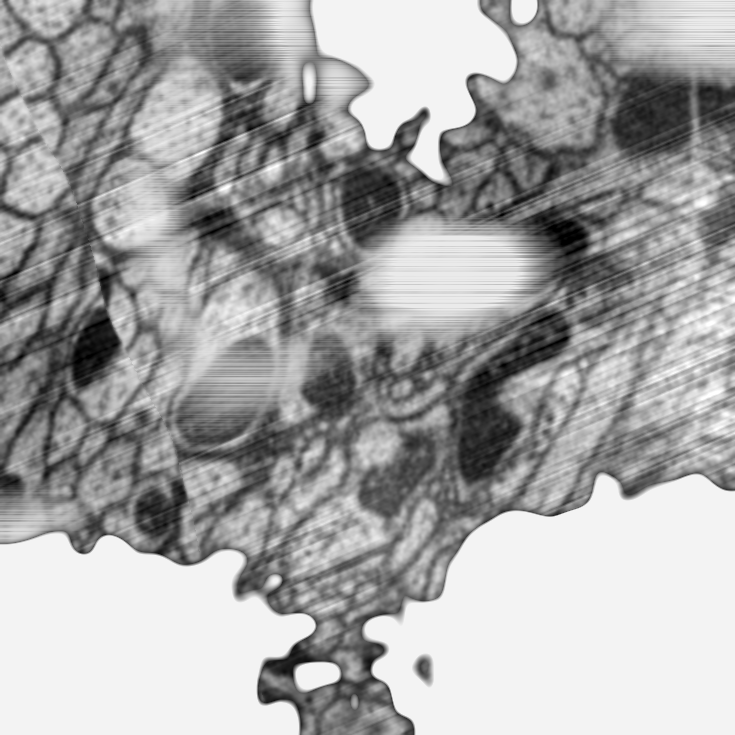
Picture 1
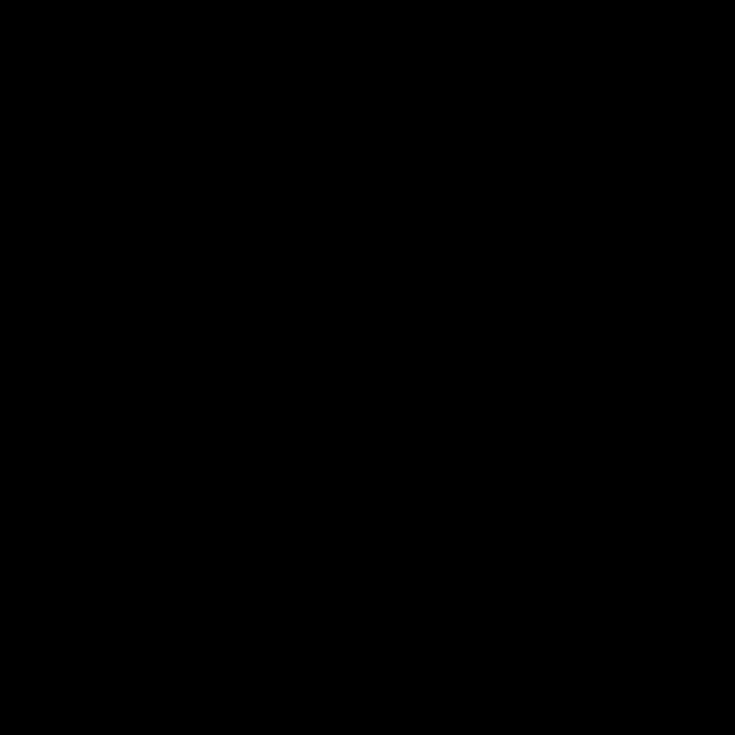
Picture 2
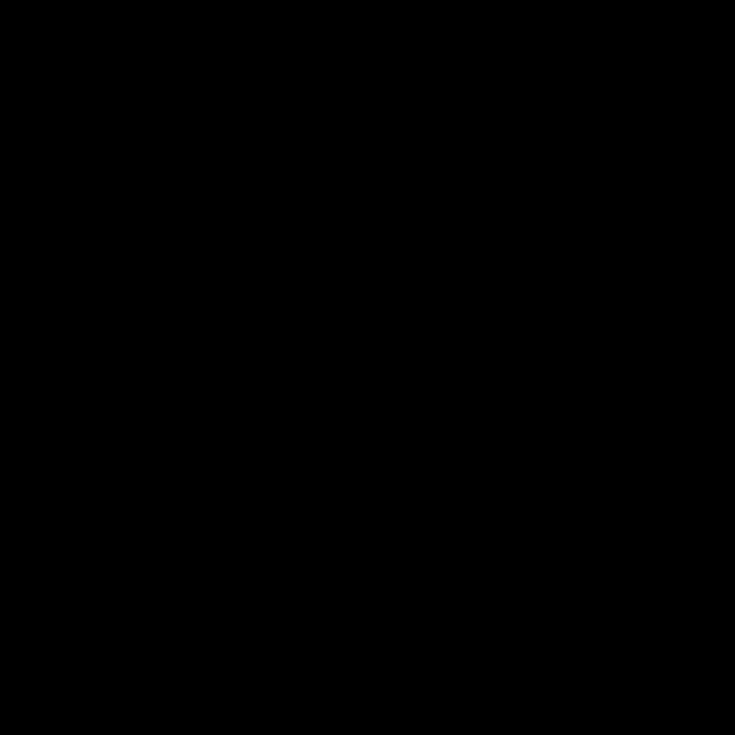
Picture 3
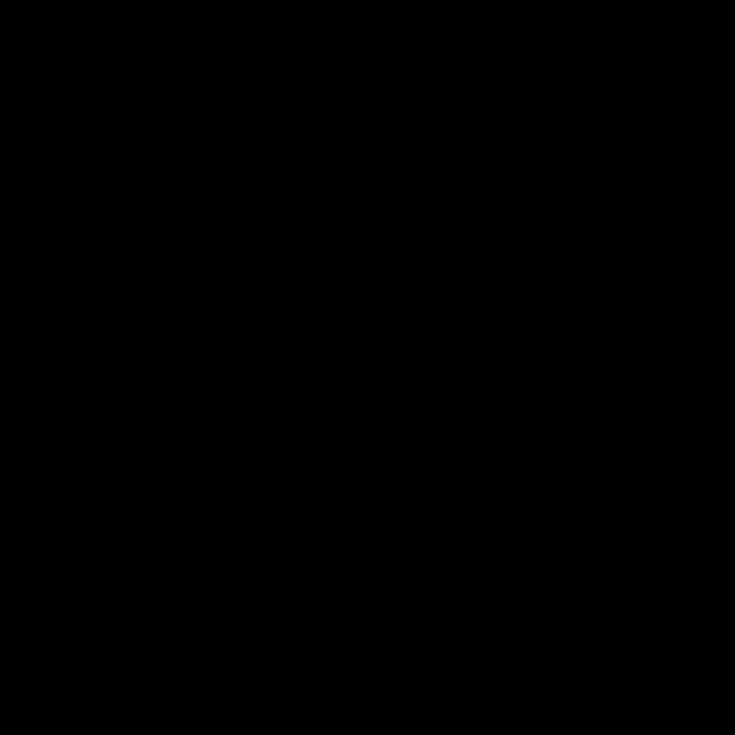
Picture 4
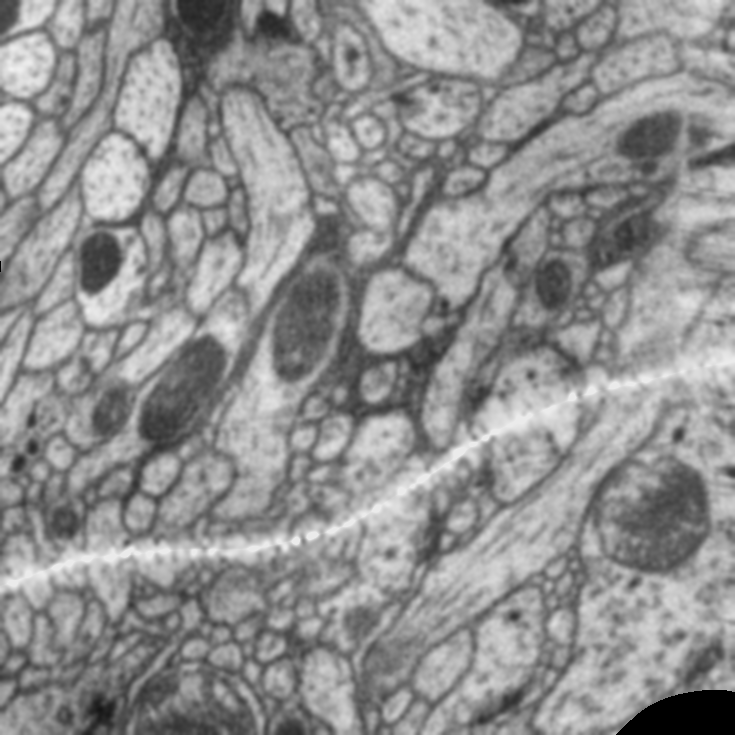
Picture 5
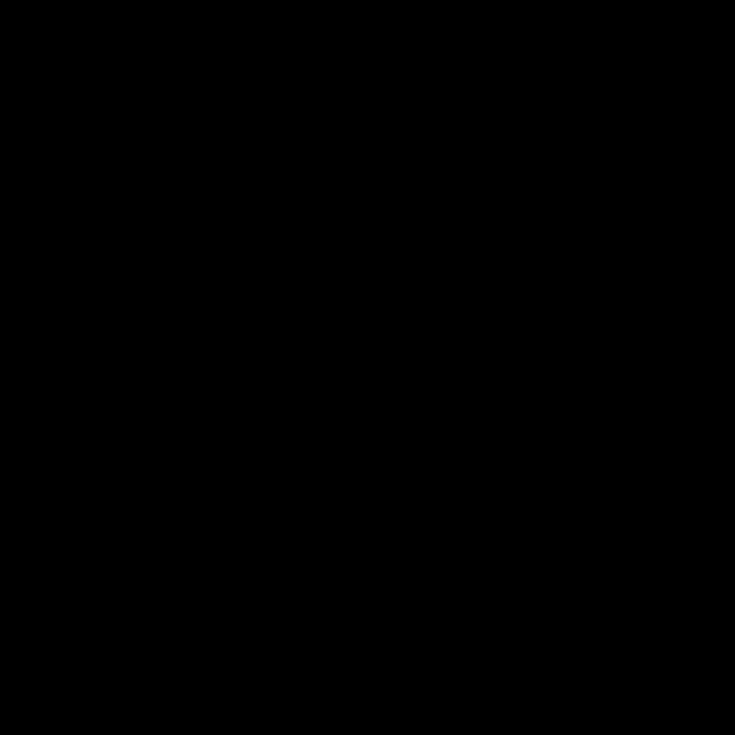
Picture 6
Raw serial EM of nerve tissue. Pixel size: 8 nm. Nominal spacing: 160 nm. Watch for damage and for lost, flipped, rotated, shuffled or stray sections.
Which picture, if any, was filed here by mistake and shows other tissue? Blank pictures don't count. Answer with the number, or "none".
none

